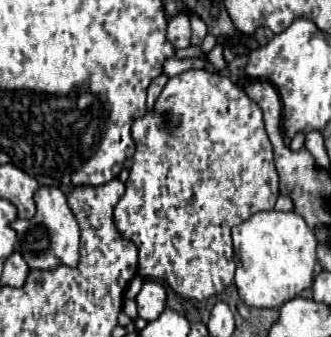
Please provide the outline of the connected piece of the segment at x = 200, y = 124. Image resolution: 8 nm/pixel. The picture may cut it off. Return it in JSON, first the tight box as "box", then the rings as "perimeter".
{"box":[114,70,278,300],"perimeter":[[[186,70],[170,78],[154,108],[132,122],[136,144],[126,192],[116,204],[114,222],[124,238],[138,246],[138,274],[164,280],[182,298],[208,300],[234,280],[230,228],[256,212],[268,212],[278,198],[278,174],[260,106],[228,76],[206,70]]]}

